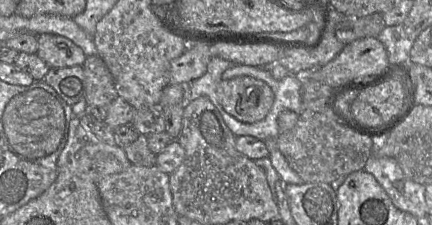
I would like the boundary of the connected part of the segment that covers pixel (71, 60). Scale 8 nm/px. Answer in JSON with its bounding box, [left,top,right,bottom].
[37,33,86,68]

